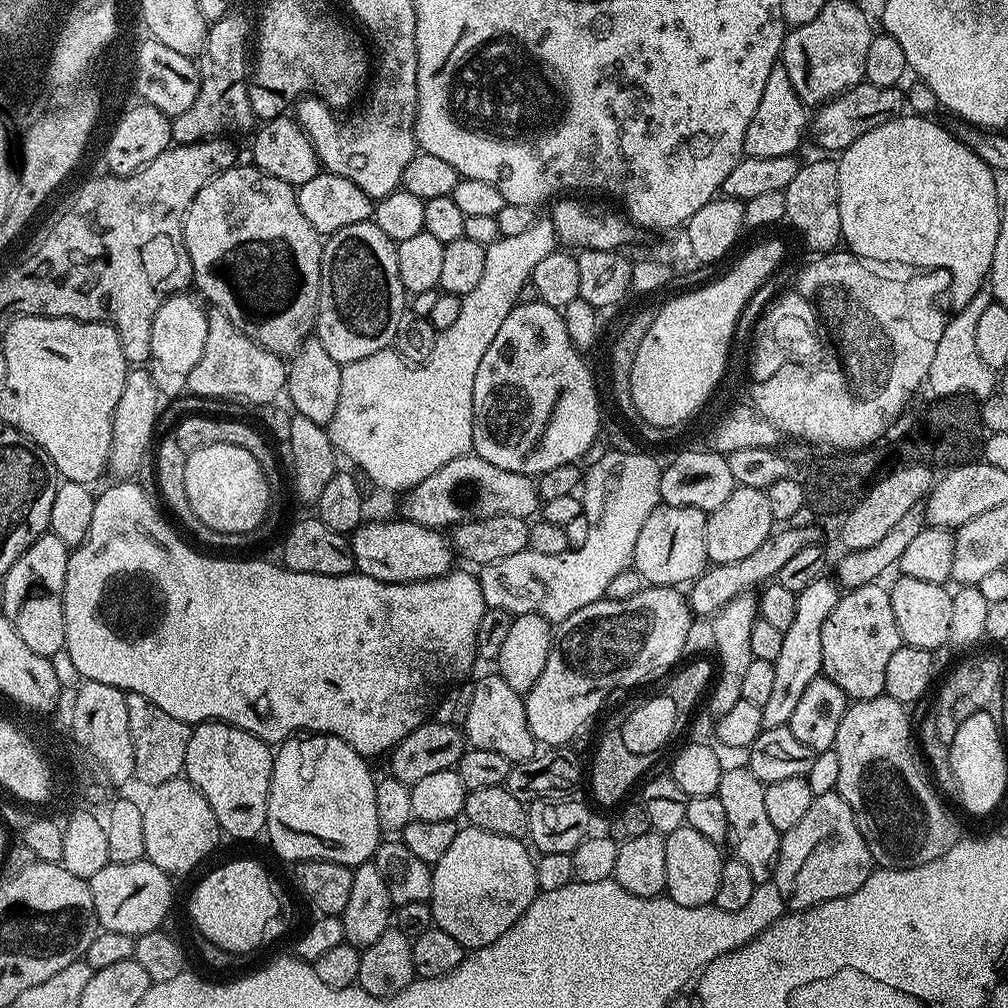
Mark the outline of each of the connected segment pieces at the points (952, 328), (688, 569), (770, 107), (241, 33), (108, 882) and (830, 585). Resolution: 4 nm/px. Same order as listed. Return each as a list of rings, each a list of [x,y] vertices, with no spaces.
[[[981,290],[974,294],[965,304],[959,305],[953,316],[947,317],[942,338],[938,338],[938,350],[934,350],[934,358],[930,361],[930,374],[926,381],[926,388],[933,397],[950,394],[959,395],[972,391],[981,395],[993,395],[998,386],[991,383],[993,368],[982,362],[976,344],[978,322],[986,311],[986,306],[993,304],[991,291]]]
[[[661,503],[639,531],[633,556],[635,572],[652,586],[691,585],[696,577],[704,575],[710,564],[706,554],[708,517],[709,513],[697,508]]]
[[[776,63],[770,70],[770,78],[766,78],[766,90],[762,90],[762,102],[758,102],[758,110],[754,110],[754,118],[750,118],[750,126],[746,128],[744,151],[754,158],[778,158],[799,153],[800,143],[810,128],[810,112],[804,107],[794,90],[794,82],[790,82],[790,74],[786,74],[783,63]]]
[[[233,10],[218,22],[208,24],[204,48],[198,57],[200,89],[190,110],[171,117],[172,138],[176,144],[197,144],[203,140],[225,138],[231,132],[253,127],[254,113],[248,97],[250,76],[250,37],[254,28],[239,10]]]
[[[147,858],[138,862],[126,862],[125,864],[107,864],[98,874],[94,874],[90,881],[92,897],[94,898],[94,910],[96,911],[96,923],[103,931],[114,934],[126,934],[137,938],[161,927],[162,922],[168,916],[172,908],[172,884],[168,873],[158,870]]]
[[[821,578],[810,582],[806,590],[796,593],[798,610],[794,613],[794,623],[790,630],[784,632],[782,650],[774,662],[774,690],[766,706],[762,708],[762,722],[765,728],[783,728],[790,722],[790,714],[794,714],[806,686],[814,682],[814,678],[822,672],[822,626],[826,626],[826,618],[830,618],[830,610],[838,606],[842,592],[837,581],[832,578]]]

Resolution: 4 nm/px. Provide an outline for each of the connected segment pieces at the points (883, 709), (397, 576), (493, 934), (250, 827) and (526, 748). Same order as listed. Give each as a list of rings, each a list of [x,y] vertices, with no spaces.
[[[885,695],[849,703],[846,714],[842,714],[842,722],[838,722],[834,745],[839,761],[835,791],[849,804],[873,861],[882,868],[917,868],[929,864],[942,858],[942,854],[954,847],[958,839],[956,828],[944,809],[945,801],[930,783],[922,764],[920,769],[920,764],[916,761],[908,712],[909,709],[905,705]]]
[[[401,518],[401,520],[376,520],[373,524],[368,523],[361,523],[360,527],[350,536],[352,553],[356,563],[355,571],[359,575],[369,576],[387,584],[409,584],[419,580],[433,580],[453,571],[454,549],[449,537],[443,531],[427,528],[407,518]]]
[[[461,827],[454,843],[432,868],[430,905],[435,927],[450,934],[465,950],[498,942],[522,918],[537,894],[536,860],[529,845],[514,836]]]
[[[205,722],[192,728],[183,775],[210,802],[210,810],[214,810],[214,818],[225,837],[252,840],[265,831],[273,759],[269,745],[232,724]]]
[[[498,674],[484,676],[473,683],[474,698],[471,699],[470,710],[462,727],[462,735],[472,748],[483,752],[492,752],[513,762],[531,760],[537,755],[538,745],[532,736],[530,726],[526,722],[525,697],[521,693],[510,690],[506,682]]]

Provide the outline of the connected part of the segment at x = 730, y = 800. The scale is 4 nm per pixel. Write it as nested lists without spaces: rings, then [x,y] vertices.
[[[746,766],[725,769],[719,782],[717,798],[722,802],[726,818],[731,824],[732,840],[736,842],[736,858],[749,868],[755,885],[773,879],[773,869],[780,852],[781,833],[768,819],[765,809],[765,785]]]

